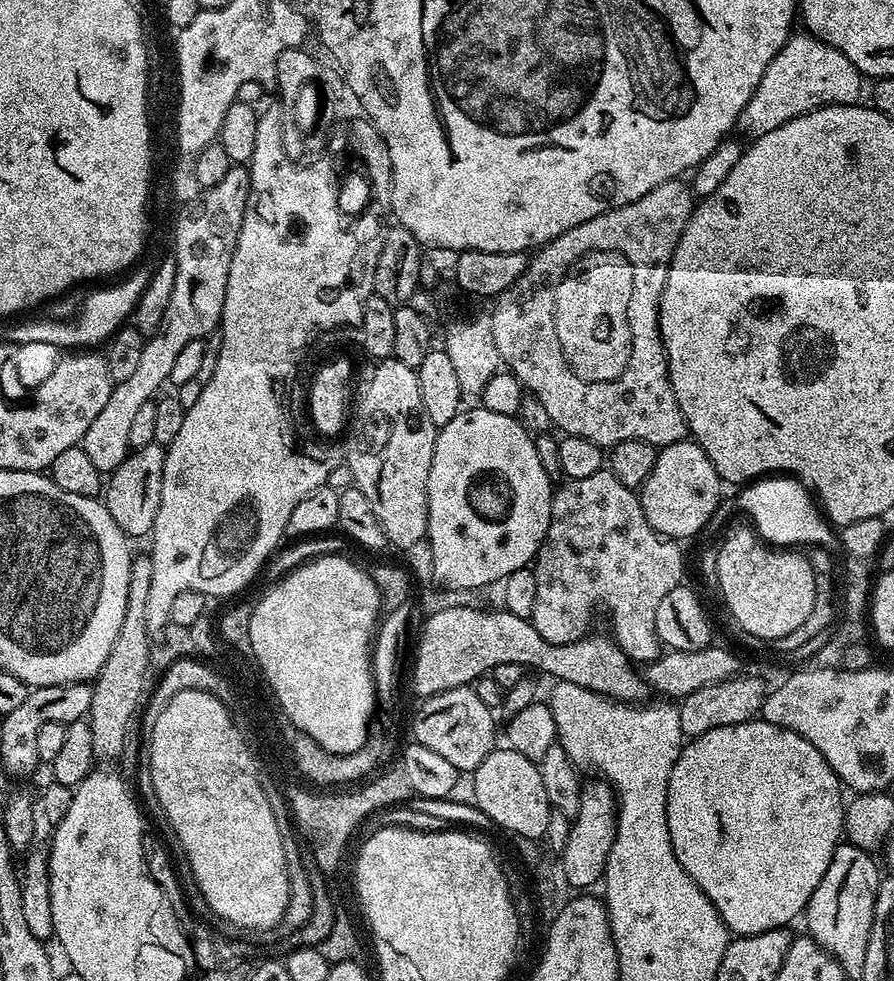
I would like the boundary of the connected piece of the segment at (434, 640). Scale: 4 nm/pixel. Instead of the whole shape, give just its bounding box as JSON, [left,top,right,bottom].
[412,608,650,702]

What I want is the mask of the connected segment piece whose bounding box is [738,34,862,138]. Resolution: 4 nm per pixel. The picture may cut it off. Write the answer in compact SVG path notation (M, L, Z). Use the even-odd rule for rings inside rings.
M803 35L789 36L782 50L774 54L770 66L766 66L766 74L762 74L762 82L758 82L758 90L754 90L750 102L742 110L738 128L749 132L749 137L770 134L770 130L778 130L778 126L790 122L790 118L798 118L815 108L824 108L827 104L854 104L861 99L862 74L854 62L834 44L818 36Z

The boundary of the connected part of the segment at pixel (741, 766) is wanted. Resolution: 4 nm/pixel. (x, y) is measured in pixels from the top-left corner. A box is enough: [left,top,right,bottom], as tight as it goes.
[668,718,846,937]

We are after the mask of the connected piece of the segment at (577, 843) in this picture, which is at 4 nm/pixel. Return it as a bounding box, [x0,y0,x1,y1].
[560,780,619,890]

